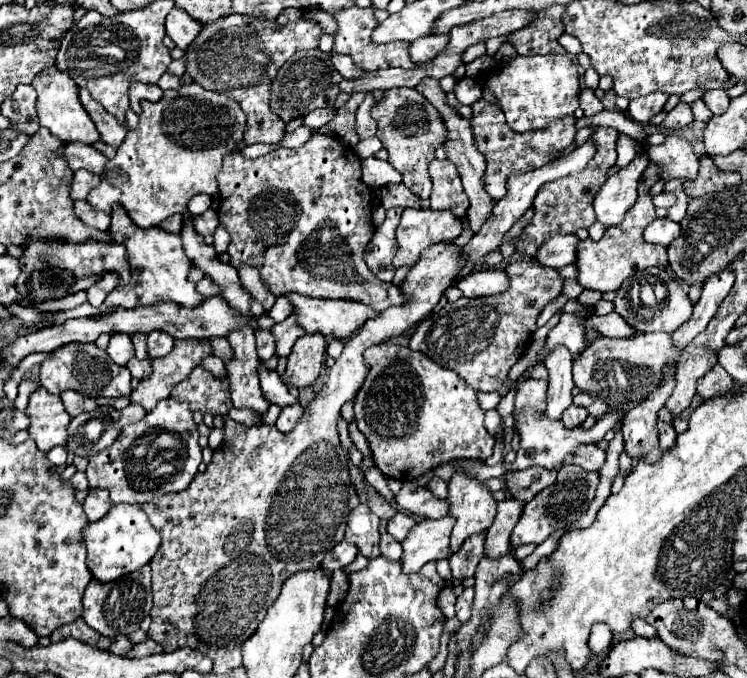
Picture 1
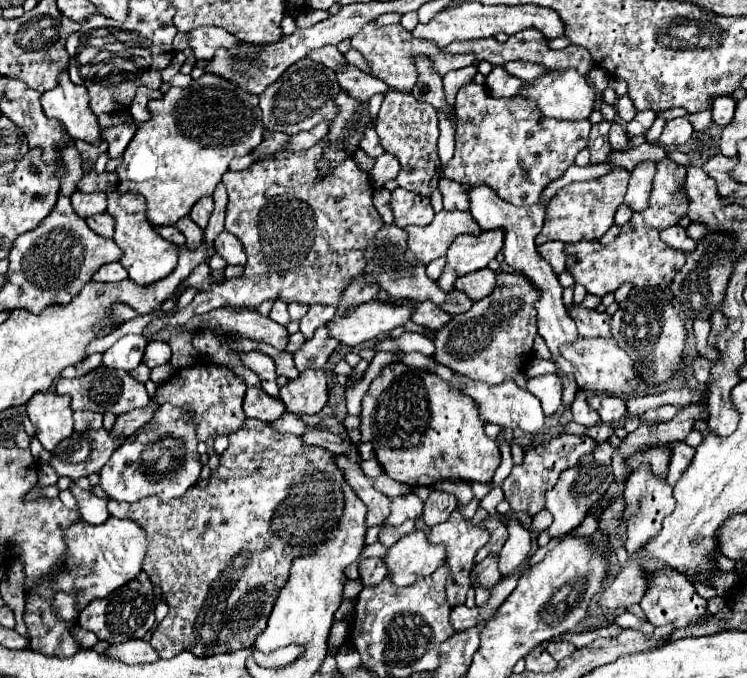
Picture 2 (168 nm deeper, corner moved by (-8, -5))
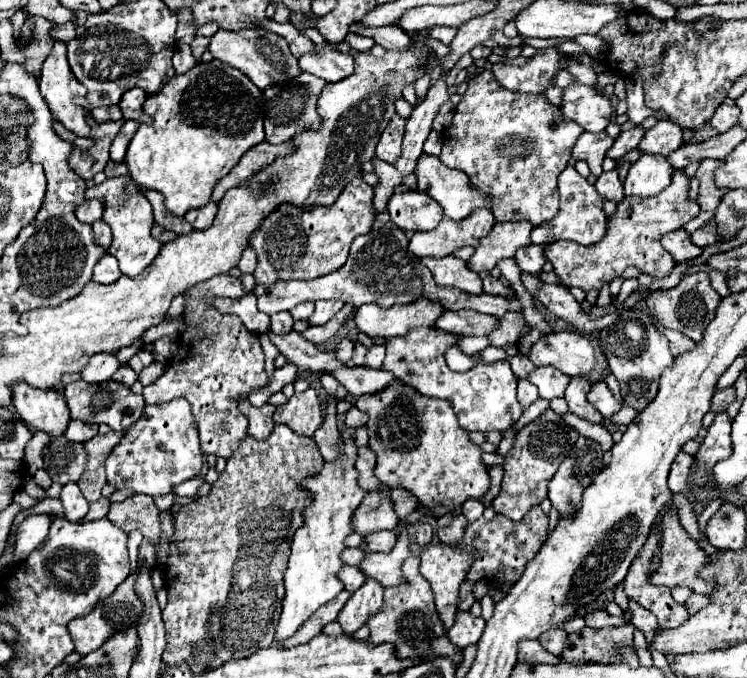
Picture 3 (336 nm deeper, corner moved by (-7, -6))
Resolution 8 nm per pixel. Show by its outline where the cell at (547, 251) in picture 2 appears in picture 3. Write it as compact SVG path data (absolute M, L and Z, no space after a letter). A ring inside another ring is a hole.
M529 244L517 250L515 254L515 262L517 266L527 272L527 274L541 274L543 264L545 264L545 254L543 254L545 246L539 244Z

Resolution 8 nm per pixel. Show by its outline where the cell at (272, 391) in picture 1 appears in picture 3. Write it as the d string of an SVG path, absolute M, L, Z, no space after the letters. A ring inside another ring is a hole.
M219 274L187 290L187 304L183 310L185 332L179 334L179 356L157 382L143 388L147 404L163 404L173 398L185 398L191 404L195 424L199 428L203 454L231 458L239 442L247 436L247 418L237 410L239 400L247 398L251 390L267 386L263 350L257 334L249 332L235 314L221 314L215 306L207 304L209 296L227 296L233 300L243 298L247 292L235 276Z

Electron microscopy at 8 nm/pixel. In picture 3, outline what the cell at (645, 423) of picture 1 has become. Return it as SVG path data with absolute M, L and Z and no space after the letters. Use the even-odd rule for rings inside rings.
M653 526L653 532L639 554L639 560L635 560L631 572L623 580L623 590L631 600L639 602L643 608L657 616L659 628L679 628L683 620L689 618L685 606L677 604L671 598L671 588L649 584L649 574L653 570L651 558L657 550L659 550L659 528Z

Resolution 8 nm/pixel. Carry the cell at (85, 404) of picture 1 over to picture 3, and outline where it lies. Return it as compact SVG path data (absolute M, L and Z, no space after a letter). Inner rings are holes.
M71 420L67 424L67 432L65 438L71 442L87 442L97 434L97 424L83 424L77 420Z

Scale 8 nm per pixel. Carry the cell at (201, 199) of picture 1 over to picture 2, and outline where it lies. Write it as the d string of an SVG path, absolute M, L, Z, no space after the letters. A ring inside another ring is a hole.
M204 197L204 199L200 199L200 201L192 207L190 217L192 217L192 219L194 219L202 229L206 229L208 219L210 219L210 215L212 215L212 207L214 207L212 197Z

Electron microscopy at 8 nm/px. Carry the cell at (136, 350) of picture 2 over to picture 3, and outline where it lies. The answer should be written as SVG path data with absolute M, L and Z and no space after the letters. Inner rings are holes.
M95 354L79 374L85 382L99 384L103 380L109 380L119 366L121 364L117 362L117 358L113 354Z

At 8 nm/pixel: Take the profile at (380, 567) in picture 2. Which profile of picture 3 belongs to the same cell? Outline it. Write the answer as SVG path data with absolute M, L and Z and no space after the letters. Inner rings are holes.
M367 578L365 584L351 594L343 610L339 612L337 622L341 624L345 634L353 634L359 630L373 614L379 612L383 606L383 588L379 582Z

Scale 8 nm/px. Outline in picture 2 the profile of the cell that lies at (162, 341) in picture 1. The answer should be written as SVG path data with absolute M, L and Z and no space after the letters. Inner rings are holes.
M150 341L146 347L146 355L144 355L144 365L148 365L150 369L166 365L170 361L170 345L164 341Z

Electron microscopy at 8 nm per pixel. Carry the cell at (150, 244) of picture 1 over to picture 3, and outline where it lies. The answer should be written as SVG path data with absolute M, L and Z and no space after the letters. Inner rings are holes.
M129 176L107 178L103 184L87 188L85 198L97 198L105 206L103 222L109 224L113 232L113 242L107 248L107 252L119 260L121 272L129 278L135 278L137 274L141 274L151 264L151 260L155 260L161 244L155 238L151 238L151 226L153 226L151 204L147 204L147 198L139 192L137 184Z

